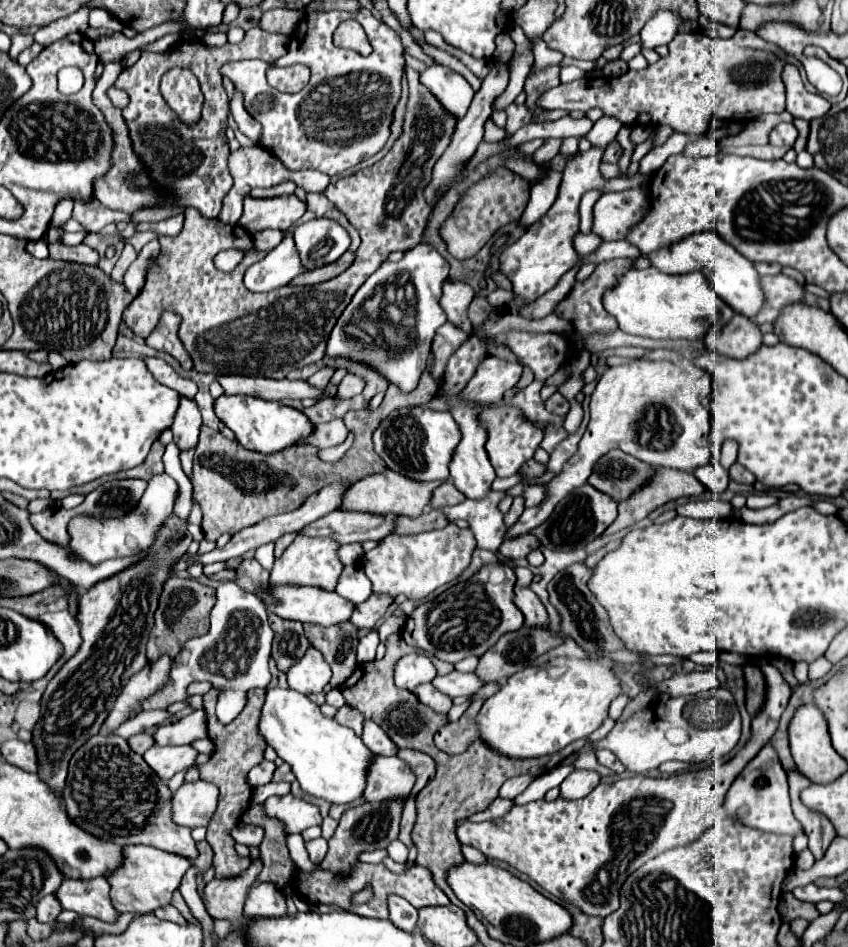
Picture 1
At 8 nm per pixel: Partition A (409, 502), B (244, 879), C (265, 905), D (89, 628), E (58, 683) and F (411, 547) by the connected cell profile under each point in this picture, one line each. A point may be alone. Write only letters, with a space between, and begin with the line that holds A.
A
B
C
D E
F

